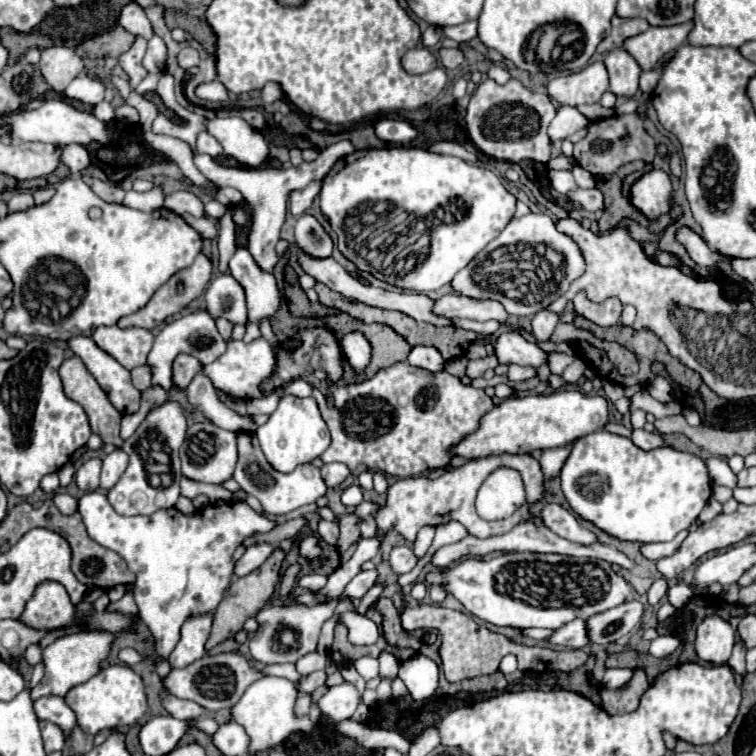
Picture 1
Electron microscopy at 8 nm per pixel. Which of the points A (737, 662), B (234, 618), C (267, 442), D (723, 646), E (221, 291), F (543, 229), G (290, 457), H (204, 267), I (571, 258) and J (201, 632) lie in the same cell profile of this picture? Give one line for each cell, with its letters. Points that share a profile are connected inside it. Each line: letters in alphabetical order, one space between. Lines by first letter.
A
B
C G
D
E
F I
H
J

